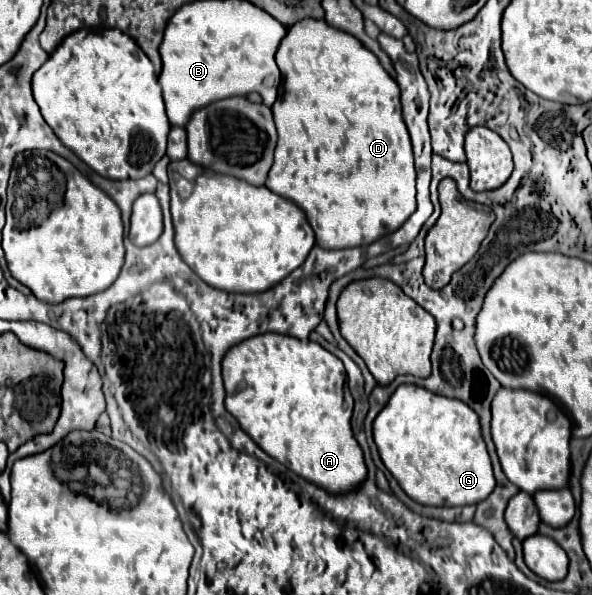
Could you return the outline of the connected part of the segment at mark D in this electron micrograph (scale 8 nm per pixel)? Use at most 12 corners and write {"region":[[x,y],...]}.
{"region":[[295,23],[265,187],[323,249],[415,211],[399,85]]}

